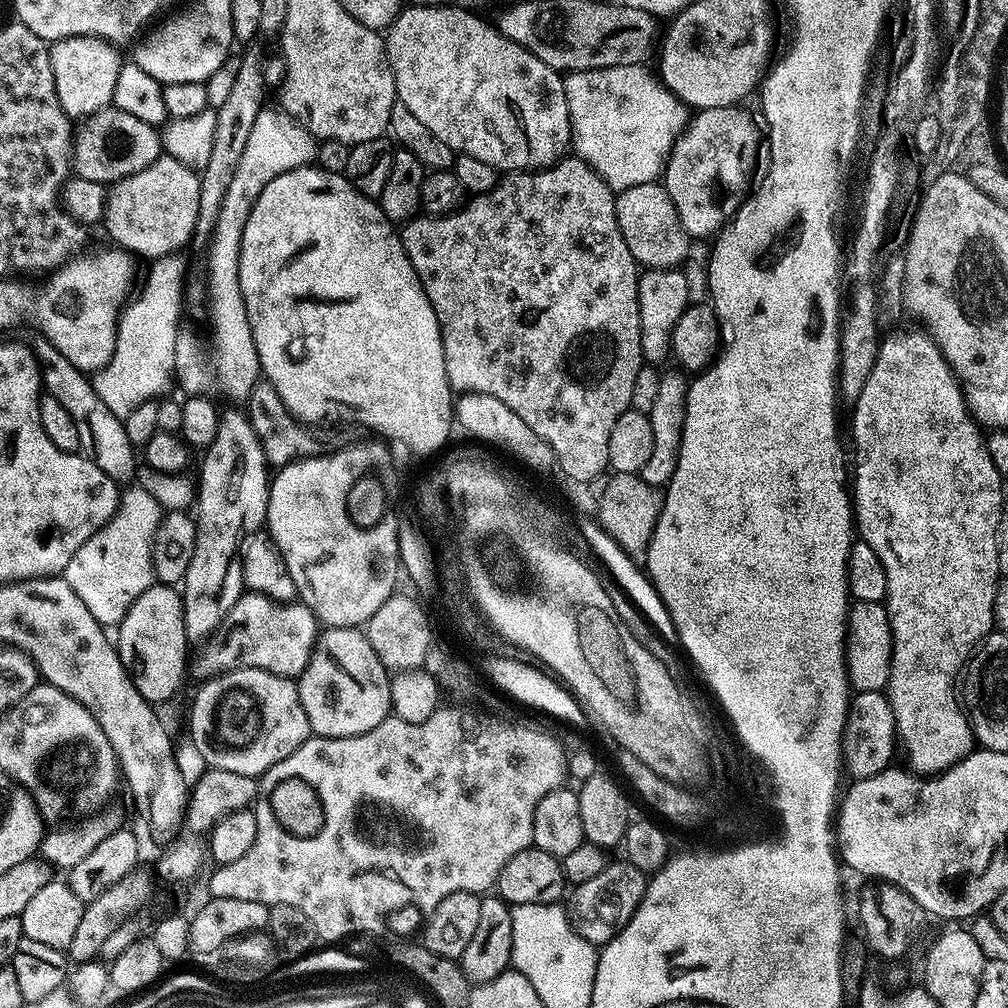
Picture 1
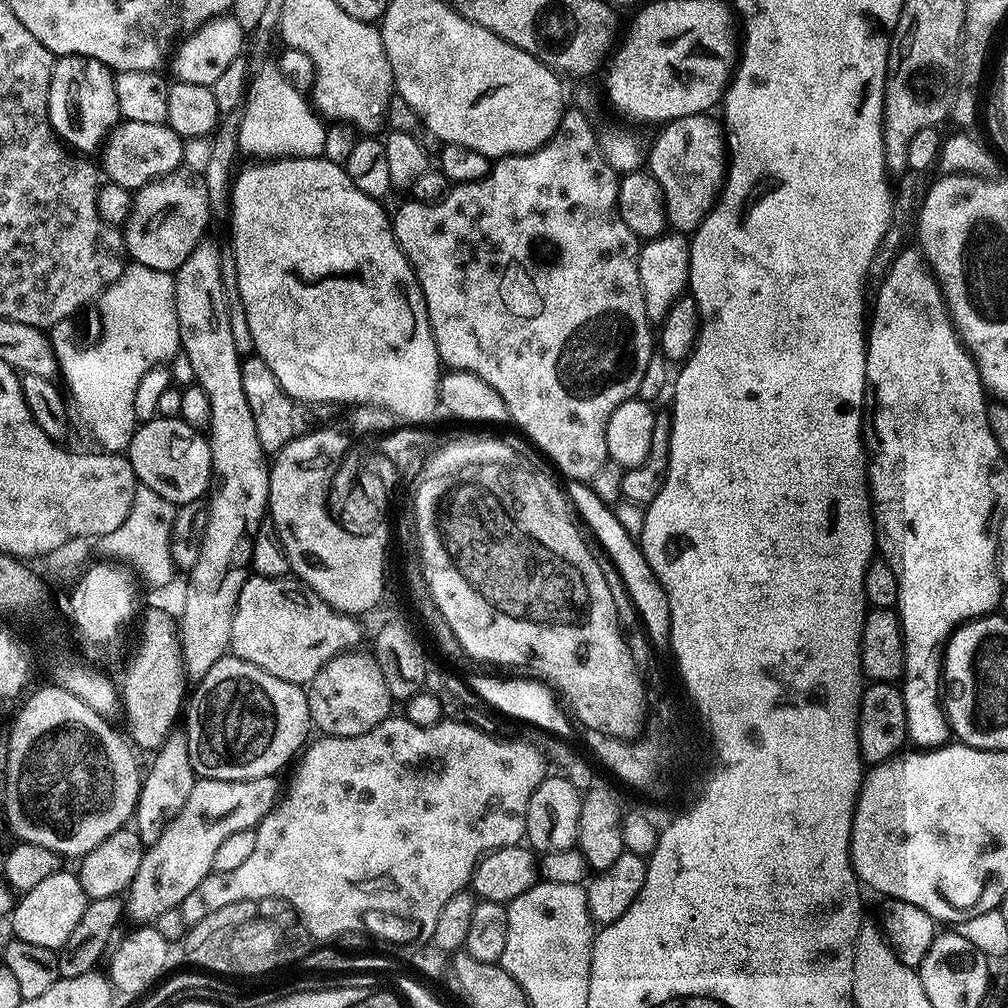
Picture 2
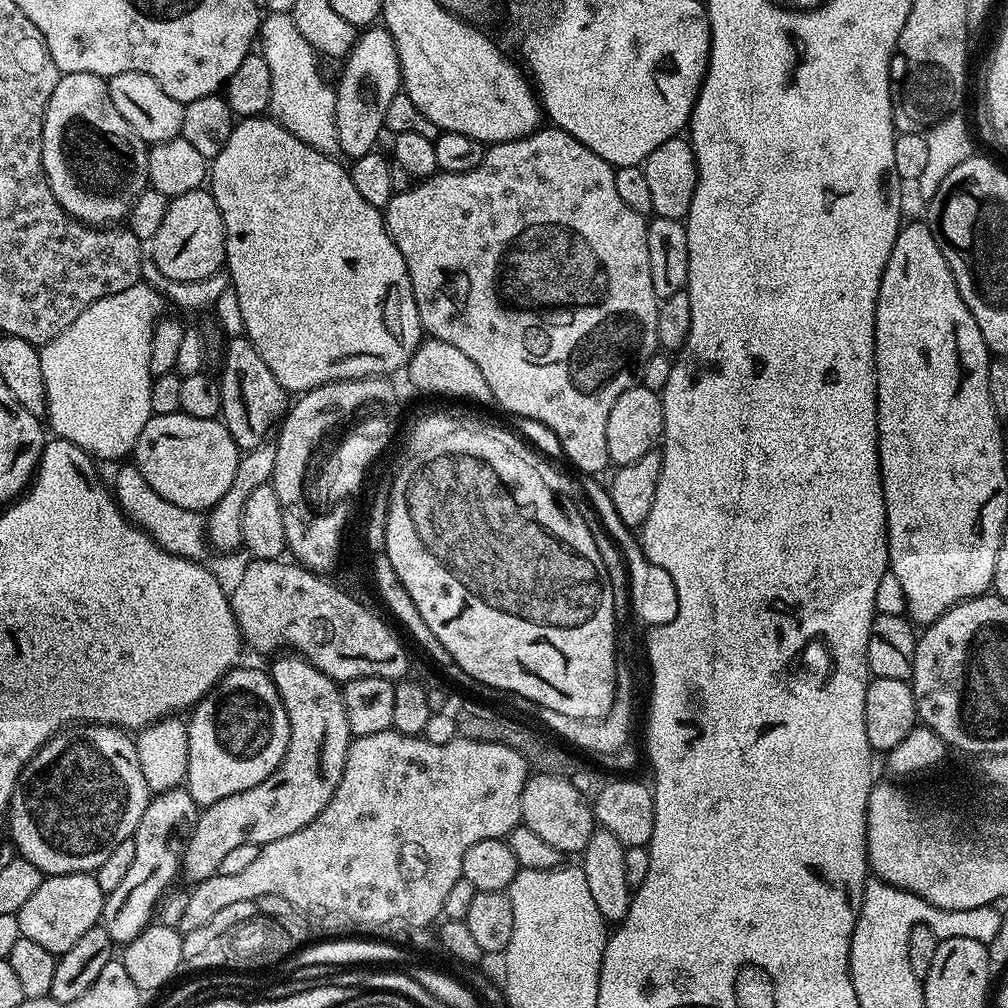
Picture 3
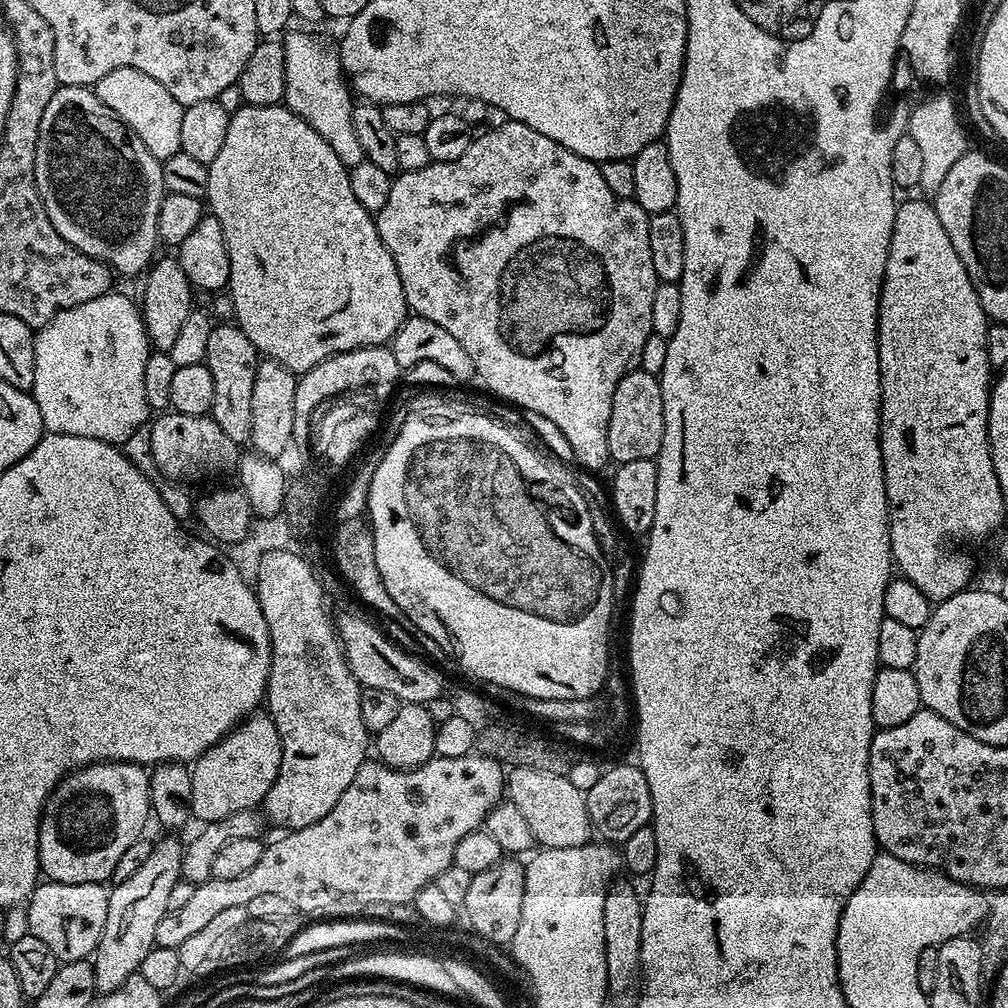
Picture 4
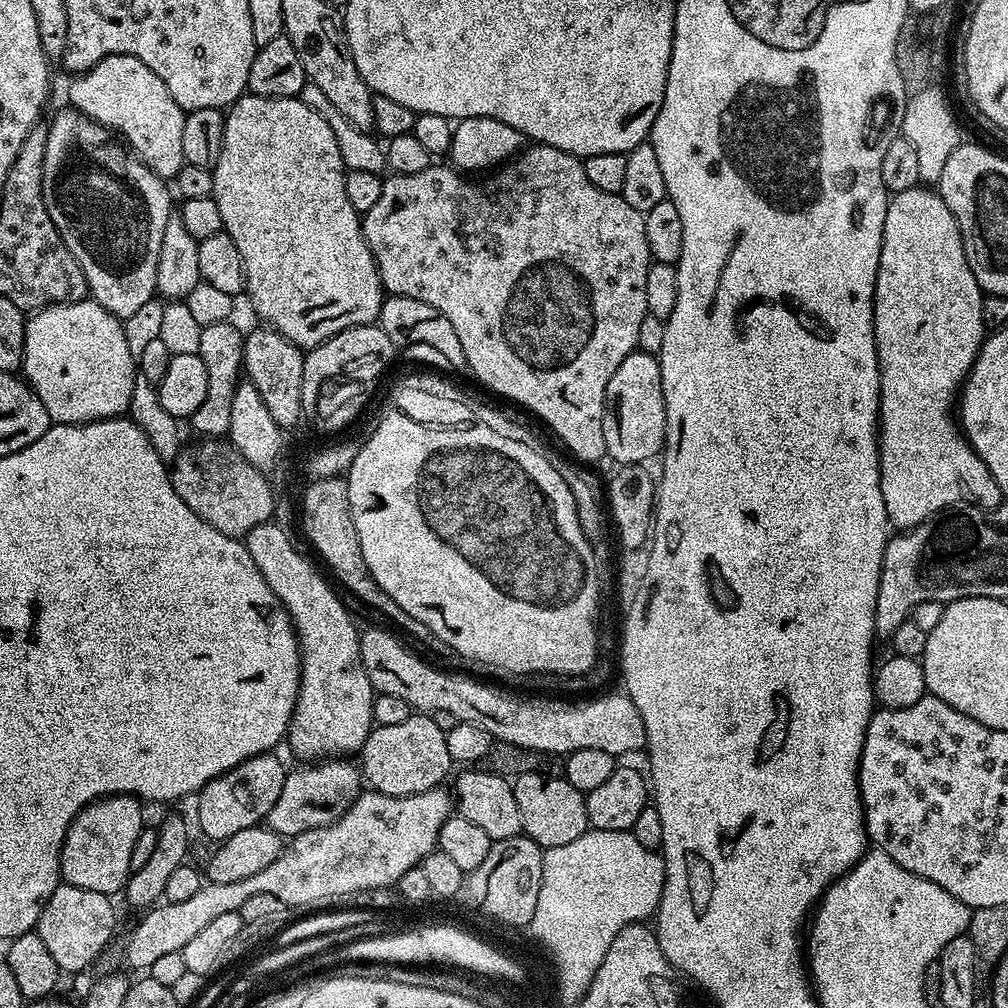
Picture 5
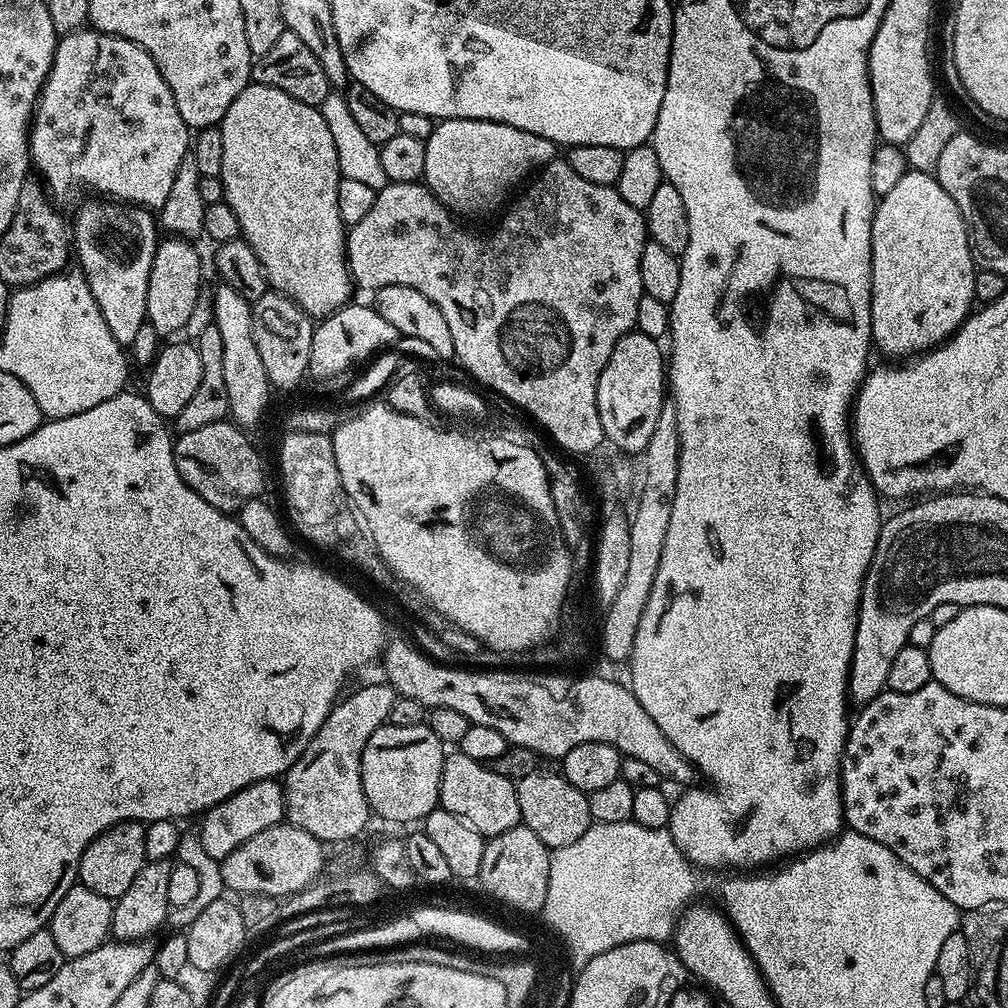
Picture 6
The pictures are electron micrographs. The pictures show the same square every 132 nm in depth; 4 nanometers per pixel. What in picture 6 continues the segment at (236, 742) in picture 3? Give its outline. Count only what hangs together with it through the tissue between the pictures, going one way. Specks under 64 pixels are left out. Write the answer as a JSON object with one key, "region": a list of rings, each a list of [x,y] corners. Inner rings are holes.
{"region":[[[279,779],[254,782],[203,813],[199,821],[200,848],[213,862],[219,862],[228,857],[230,850],[238,850],[242,842],[254,838],[254,834],[262,834],[262,830],[270,830],[270,826],[284,819],[283,783]]]}

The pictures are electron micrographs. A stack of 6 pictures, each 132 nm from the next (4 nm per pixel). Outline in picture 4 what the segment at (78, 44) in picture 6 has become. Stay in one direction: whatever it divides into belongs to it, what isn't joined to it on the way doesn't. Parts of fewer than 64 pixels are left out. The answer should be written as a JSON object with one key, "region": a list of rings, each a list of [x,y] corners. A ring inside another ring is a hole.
{"region":[[[119,68],[110,70],[106,78],[98,81],[94,85],[94,91],[98,98],[102,98],[102,102],[106,102],[106,106],[110,106],[110,110],[114,110],[116,117],[129,130],[142,138],[146,150],[150,150],[154,158],[163,162],[181,152],[182,114],[185,105],[179,104],[174,94],[170,94],[170,90],[162,86],[162,82],[154,82],[154,78],[150,78],[150,74],[142,74],[142,70]]]}

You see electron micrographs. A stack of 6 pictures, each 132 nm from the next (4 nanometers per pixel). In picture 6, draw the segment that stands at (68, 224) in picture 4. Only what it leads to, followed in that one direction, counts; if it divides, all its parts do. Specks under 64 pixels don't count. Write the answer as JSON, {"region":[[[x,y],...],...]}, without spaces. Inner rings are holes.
{"region":[[[92,198],[89,204],[81,203],[76,212],[76,221],[70,224],[74,241],[74,254],[80,258],[79,267],[114,334],[117,345],[131,346],[138,330],[146,323],[147,283],[150,282],[158,243],[158,220],[147,208],[138,204],[125,204],[111,198]]]}

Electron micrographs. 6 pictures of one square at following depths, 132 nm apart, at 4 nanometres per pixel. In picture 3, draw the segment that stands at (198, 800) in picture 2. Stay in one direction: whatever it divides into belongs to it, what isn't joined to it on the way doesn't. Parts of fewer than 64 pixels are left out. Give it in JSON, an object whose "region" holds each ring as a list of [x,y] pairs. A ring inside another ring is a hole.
{"region":[[[280,654],[273,660],[276,661],[273,662],[272,668],[270,667],[270,675],[278,692],[278,698],[282,698],[286,718],[290,718],[290,742],[286,746],[284,760],[267,778],[258,782],[258,786],[250,786],[250,790],[230,794],[222,798],[222,802],[207,805],[197,815],[182,853],[182,876],[184,874],[188,882],[205,880],[217,875],[222,858],[226,858],[226,854],[230,854],[230,850],[236,849],[237,846],[247,844],[263,846],[278,838],[284,838],[286,834],[302,830],[314,818],[318,818],[318,814],[328,805],[342,776],[348,746],[354,737],[346,722],[341,685],[326,674],[322,674],[322,670],[315,668],[303,656]]]}

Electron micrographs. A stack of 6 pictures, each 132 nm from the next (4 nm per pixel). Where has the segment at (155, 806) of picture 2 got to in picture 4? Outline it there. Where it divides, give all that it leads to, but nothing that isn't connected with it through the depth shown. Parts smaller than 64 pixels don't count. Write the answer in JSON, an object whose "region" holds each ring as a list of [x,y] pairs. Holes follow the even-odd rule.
{"region":[[[168,834],[165,840],[156,840],[146,862],[126,878],[126,882],[115,885],[109,891],[106,906],[106,926],[102,926],[102,938],[91,957],[94,966],[94,982],[97,993],[103,994],[118,990],[126,978],[137,975],[142,966],[142,958],[156,947],[155,932],[158,922],[168,913],[166,902],[170,899],[170,889],[180,878],[184,844],[176,841],[175,835]]]}

